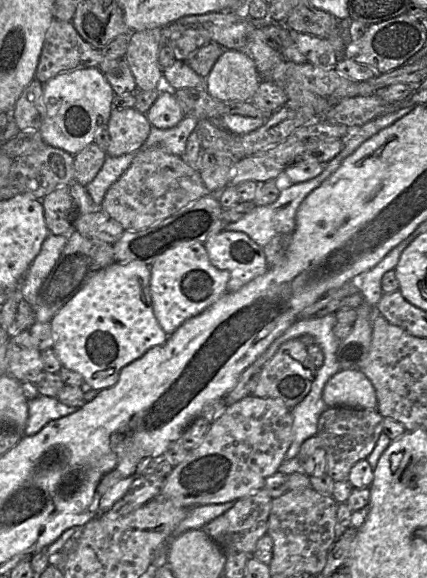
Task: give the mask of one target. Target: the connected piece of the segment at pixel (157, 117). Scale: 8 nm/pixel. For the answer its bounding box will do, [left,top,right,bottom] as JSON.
[146,84,185,129]

